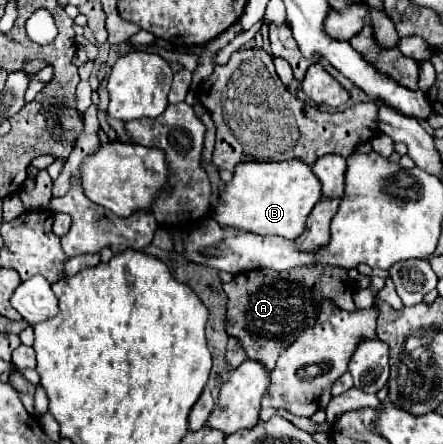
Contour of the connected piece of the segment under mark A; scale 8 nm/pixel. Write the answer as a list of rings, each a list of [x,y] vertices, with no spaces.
[[[315,265],[281,273],[257,269],[235,275],[231,283],[223,285],[223,291],[227,295],[227,335],[239,341],[247,359],[263,363],[267,371],[273,371],[279,353],[315,323],[323,301],[333,301],[335,307],[349,313],[355,311],[351,297],[355,293],[355,281],[341,267]]]

